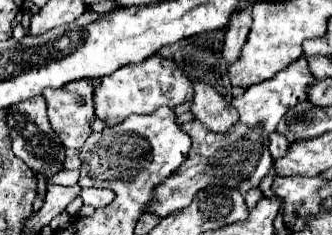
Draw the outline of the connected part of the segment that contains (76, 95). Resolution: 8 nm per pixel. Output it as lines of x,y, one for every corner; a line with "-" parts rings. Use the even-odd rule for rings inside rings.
92,79
68,83
62,89
46,89
42,95
48,103
48,117
66,147
80,149
90,137
90,123
94,121

